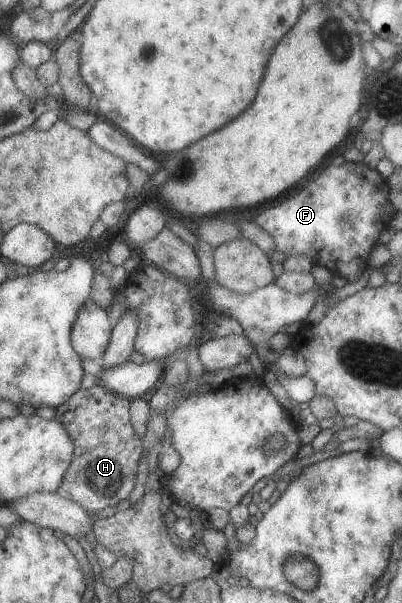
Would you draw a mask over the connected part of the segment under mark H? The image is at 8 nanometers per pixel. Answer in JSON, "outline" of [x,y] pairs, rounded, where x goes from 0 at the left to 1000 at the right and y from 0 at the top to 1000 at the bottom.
{"outline":[[[239,633],[224,643],[194,643],[137,678],[134,697],[164,713],[184,740],[184,755],[139,818],[189,833],[231,856],[318,828],[338,801],[343,760],[356,751],[351,728],[323,705],[321,667]]]}

